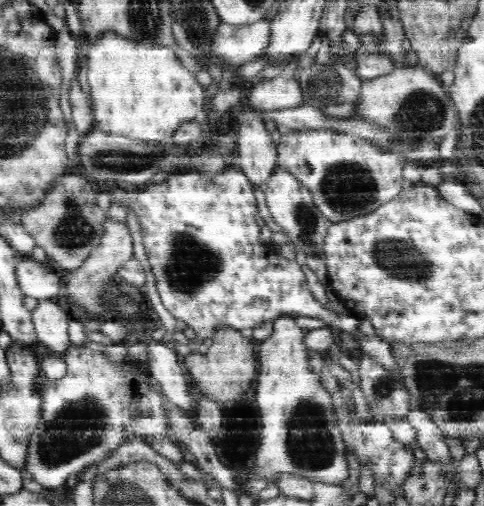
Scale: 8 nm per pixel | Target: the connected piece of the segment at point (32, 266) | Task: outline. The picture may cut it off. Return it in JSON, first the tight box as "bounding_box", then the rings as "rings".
{"bounding_box":[16,256,63,300],"rings":[[[24,256],[16,262],[16,281],[23,297],[45,300],[60,295],[63,281],[56,272],[48,271],[44,264]]]}

